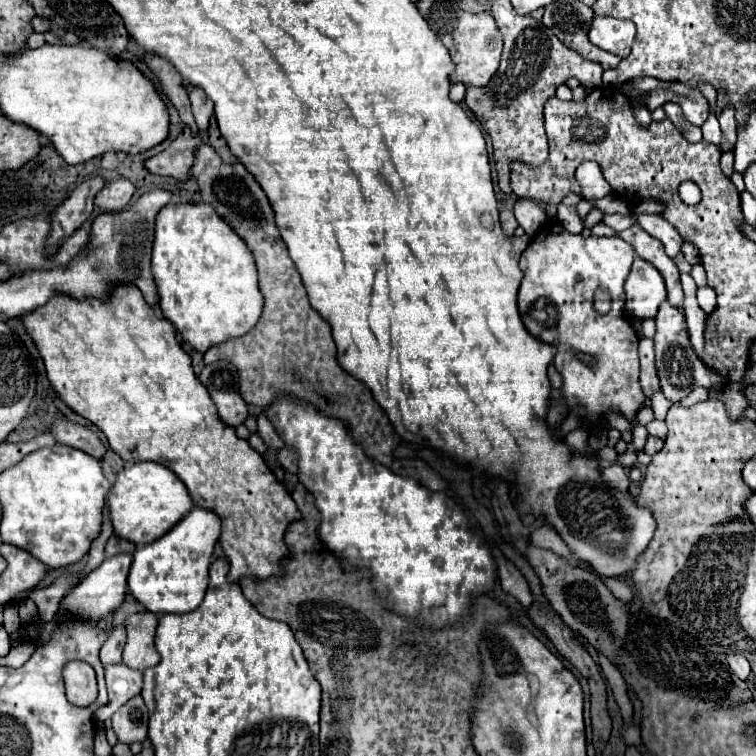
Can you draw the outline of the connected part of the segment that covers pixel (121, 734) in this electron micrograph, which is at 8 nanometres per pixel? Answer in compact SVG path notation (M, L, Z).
M141 695L129 699L113 717L113 731L121 743L143 743L147 739L147 707Z

